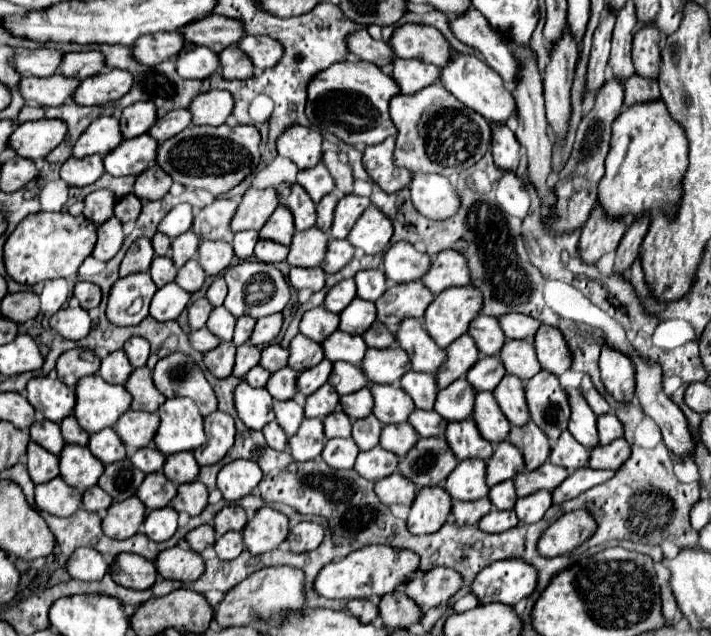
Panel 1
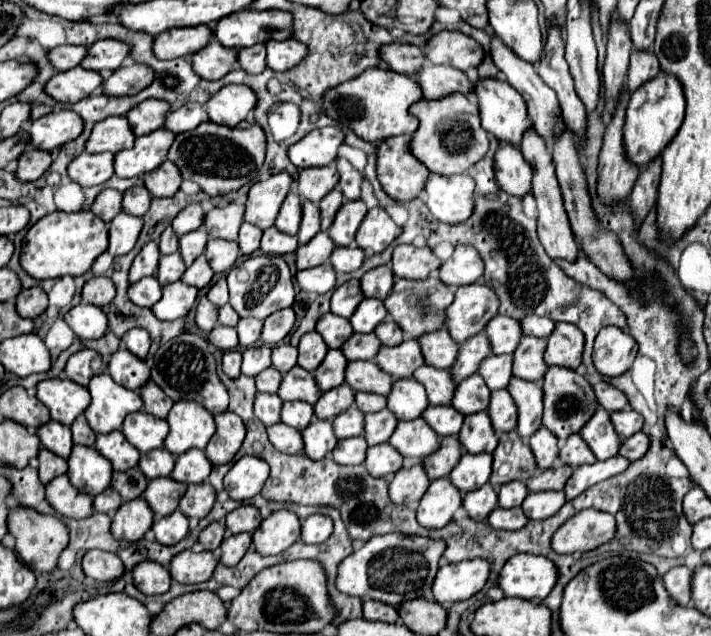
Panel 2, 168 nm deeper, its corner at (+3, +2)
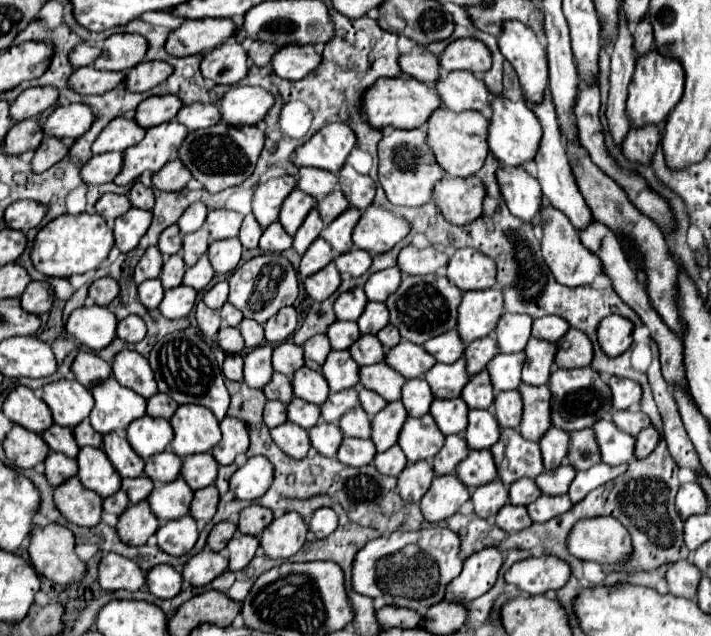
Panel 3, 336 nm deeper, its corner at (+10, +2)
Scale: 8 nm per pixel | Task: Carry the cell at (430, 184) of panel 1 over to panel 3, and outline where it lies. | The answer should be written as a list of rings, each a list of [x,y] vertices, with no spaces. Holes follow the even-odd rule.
[[[445,176],[435,184],[435,198],[451,224],[469,224],[483,214],[485,186],[477,176],[467,180]]]

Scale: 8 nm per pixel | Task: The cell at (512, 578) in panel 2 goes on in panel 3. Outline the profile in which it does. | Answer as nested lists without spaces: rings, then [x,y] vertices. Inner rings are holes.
[[[551,554],[521,560],[513,564],[511,570],[505,574],[505,580],[509,584],[517,584],[521,592],[527,592],[531,596],[557,592],[567,584],[569,578],[571,578],[569,564]]]

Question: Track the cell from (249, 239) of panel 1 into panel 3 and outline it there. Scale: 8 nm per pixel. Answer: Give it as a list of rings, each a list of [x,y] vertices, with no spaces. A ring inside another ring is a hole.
[[[247,214],[245,220],[243,220],[243,224],[241,224],[241,230],[239,230],[239,240],[241,240],[243,248],[247,248],[247,250],[257,248],[261,234],[263,234],[263,228],[257,224],[255,216]]]

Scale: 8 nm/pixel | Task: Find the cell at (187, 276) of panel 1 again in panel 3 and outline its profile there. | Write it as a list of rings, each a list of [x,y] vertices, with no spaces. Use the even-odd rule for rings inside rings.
[[[201,256],[195,266],[187,268],[183,284],[185,284],[185,286],[191,286],[191,288],[195,288],[195,290],[203,290],[205,286],[209,286],[209,282],[211,282],[213,278],[215,278],[215,272],[213,272],[213,268],[211,268],[211,264],[209,264],[209,258],[207,258],[207,256]]]

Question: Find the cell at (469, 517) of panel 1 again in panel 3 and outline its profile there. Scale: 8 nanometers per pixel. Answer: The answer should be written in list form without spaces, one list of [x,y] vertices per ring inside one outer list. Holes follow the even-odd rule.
[[[493,480],[481,488],[477,488],[471,494],[471,500],[475,504],[475,514],[479,514],[481,518],[493,518],[499,508],[509,502],[509,490],[505,488],[505,484],[501,480]]]

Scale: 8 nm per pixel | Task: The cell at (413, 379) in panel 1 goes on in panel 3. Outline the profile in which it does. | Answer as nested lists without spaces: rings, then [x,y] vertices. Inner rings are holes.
[[[465,358],[457,360],[455,364],[435,364],[433,370],[425,374],[425,380],[431,386],[431,392],[435,398],[457,398],[461,396],[461,390],[469,382],[467,374],[467,362]]]

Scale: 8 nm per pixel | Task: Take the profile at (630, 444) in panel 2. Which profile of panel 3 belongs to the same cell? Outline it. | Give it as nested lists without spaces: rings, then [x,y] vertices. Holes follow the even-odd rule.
[[[653,426],[641,430],[641,434],[637,436],[635,456],[637,456],[637,458],[645,458],[645,456],[649,456],[649,454],[655,450],[655,446],[659,444],[659,440],[661,440],[661,434],[659,434]]]

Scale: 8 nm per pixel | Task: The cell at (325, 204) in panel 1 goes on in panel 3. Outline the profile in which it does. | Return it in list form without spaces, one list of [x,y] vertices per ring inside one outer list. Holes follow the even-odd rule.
[[[335,188],[331,194],[327,194],[319,202],[319,212],[321,212],[321,218],[325,224],[331,224],[347,208],[349,208],[349,200],[345,198],[345,194],[339,188]]]

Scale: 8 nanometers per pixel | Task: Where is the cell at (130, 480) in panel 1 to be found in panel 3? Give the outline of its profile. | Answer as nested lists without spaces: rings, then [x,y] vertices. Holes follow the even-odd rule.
[[[139,476],[139,478],[123,478],[123,486],[121,486],[127,494],[129,494],[129,502],[137,504],[141,500],[147,500],[147,496],[153,490],[153,480],[149,480],[147,476]]]

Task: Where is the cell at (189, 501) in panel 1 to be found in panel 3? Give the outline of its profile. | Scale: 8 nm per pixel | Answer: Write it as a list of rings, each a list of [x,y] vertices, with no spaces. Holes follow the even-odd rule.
[[[207,486],[195,492],[193,498],[193,508],[191,508],[191,516],[197,522],[211,522],[215,512],[217,512],[217,504],[219,504],[219,492],[215,486]]]

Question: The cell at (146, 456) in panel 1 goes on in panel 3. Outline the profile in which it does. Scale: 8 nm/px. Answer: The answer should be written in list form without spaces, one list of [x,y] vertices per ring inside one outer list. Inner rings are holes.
[[[165,450],[161,454],[151,456],[145,462],[145,476],[149,476],[155,484],[167,484],[179,478],[181,466],[183,466],[183,460],[177,454]]]

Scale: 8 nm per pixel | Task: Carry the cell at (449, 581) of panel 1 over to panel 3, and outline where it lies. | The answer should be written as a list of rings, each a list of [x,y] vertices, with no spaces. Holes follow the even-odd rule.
[[[485,548],[471,554],[463,564],[463,572],[449,584],[445,600],[467,604],[483,596],[497,582],[501,566],[503,554],[497,548]]]

